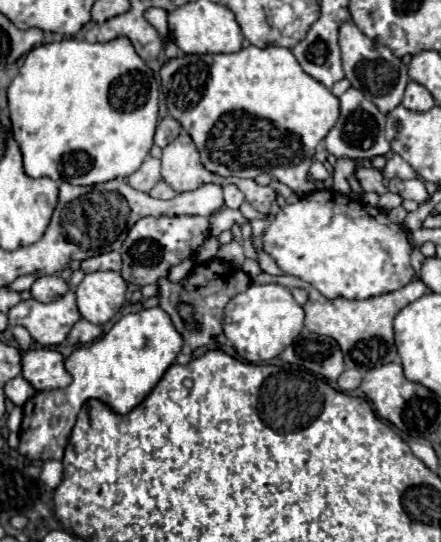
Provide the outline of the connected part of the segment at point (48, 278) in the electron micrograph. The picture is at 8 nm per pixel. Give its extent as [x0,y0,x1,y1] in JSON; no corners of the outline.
[32,275,70,303]

